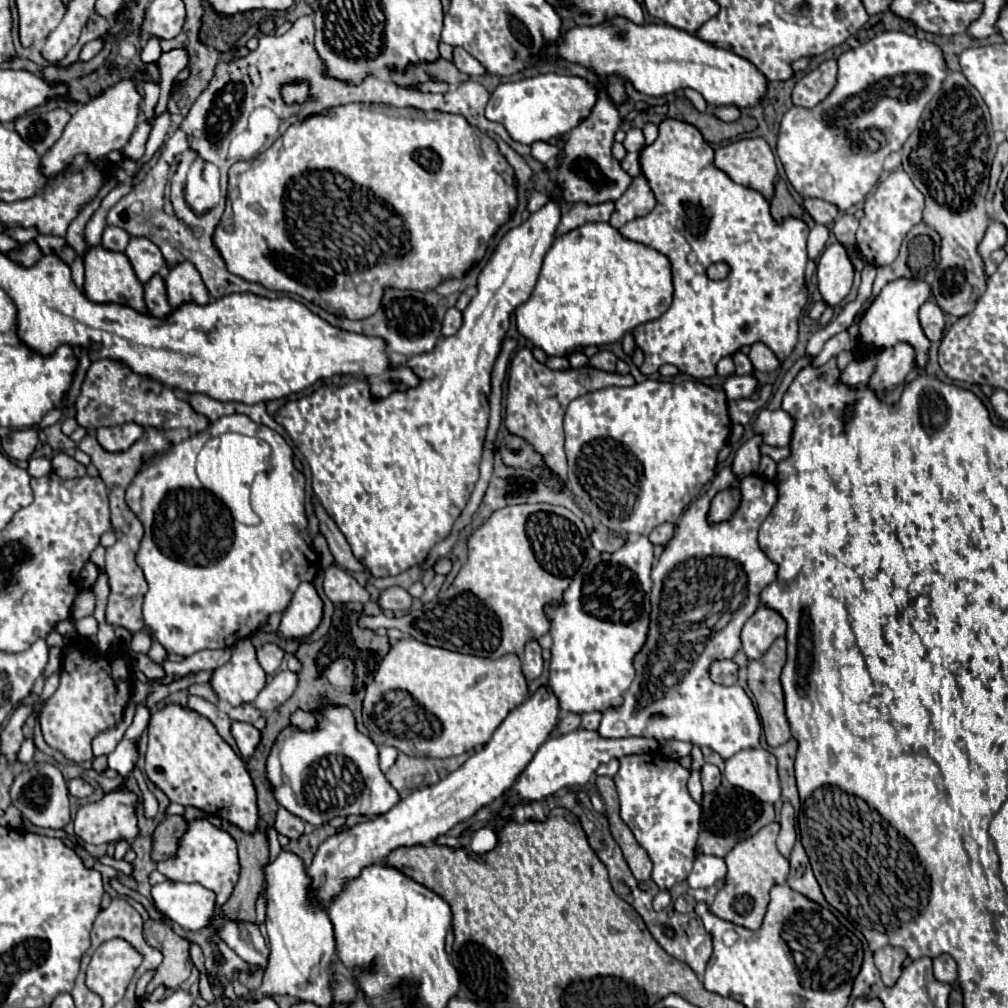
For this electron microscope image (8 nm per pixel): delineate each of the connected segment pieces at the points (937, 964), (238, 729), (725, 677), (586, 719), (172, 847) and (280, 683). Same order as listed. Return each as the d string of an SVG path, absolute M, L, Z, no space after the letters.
M941 954L933 958L933 974L939 982L953 984L957 980L957 964L949 954Z
M233 722L231 732L235 736L235 742L237 742L241 756L249 758L261 740L261 732L253 724L247 724L247 722Z
M719 660L719 662L711 664L709 672L711 672L713 682L723 684L723 686L731 686L731 684L737 684L739 666L733 660Z
M601 712L581 716L581 728L585 728L585 730L597 730L599 722L601 722Z
M165 816L165 820L159 822L153 834L153 848L151 848L151 858L155 862L161 862L175 854L177 838L185 832L185 826L187 824L183 816Z
M289 670L277 672L273 676L273 680L267 682L267 686L259 692L259 696L255 698L253 704L261 712L271 712L289 700L289 696L295 692L295 686L297 686L297 674L295 672L289 672Z

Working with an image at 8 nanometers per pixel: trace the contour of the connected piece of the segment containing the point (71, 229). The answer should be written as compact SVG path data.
M113 177L107 178L104 186L99 191L96 198L91 201L86 207L84 207L78 216L73 220L73 222L69 225L67 233L66 233L66 242L67 246L74 248L75 252L79 256L84 256L88 249L88 245L86 244L84 238L84 229L85 224L90 220L91 216L95 213L95 211L99 208L101 204L101 200L105 198L105 196L114 188L113 187Z

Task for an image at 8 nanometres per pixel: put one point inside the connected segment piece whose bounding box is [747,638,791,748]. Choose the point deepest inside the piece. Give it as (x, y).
(763, 678)

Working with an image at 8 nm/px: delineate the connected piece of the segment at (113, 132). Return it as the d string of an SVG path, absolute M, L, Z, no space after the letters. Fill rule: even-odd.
M119 80L117 84L105 88L101 94L93 96L89 102L81 104L79 110L71 116L67 122L61 138L55 142L55 146L41 158L41 170L45 176L55 178L67 164L73 162L77 154L87 154L91 160L103 158L113 150L123 150L137 126L137 116L139 116L139 106L141 106L143 96L139 94L137 86L133 80Z

